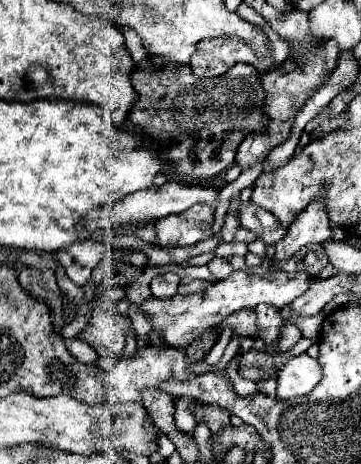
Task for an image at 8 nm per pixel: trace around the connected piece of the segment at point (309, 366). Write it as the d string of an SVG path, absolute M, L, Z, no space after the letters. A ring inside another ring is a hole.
M307 353L291 357L277 373L277 397L291 399L297 395L307 395L307 393L311 393L311 389L317 385L319 379L321 379L321 367L319 367L317 359L311 359Z

